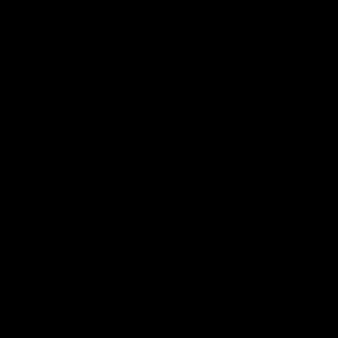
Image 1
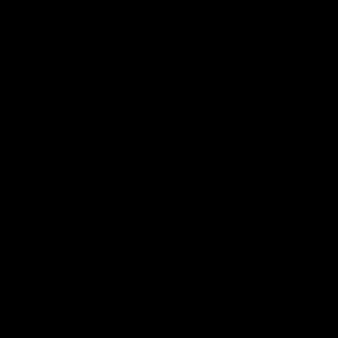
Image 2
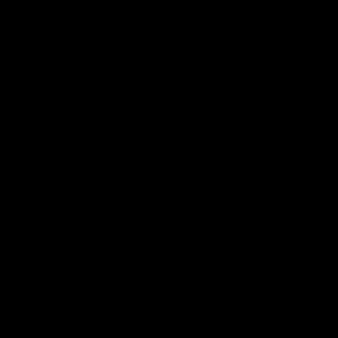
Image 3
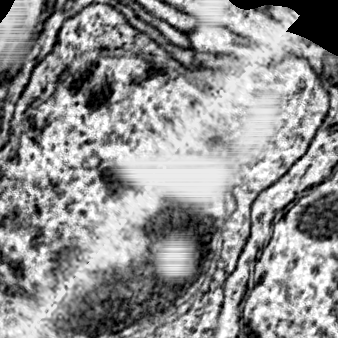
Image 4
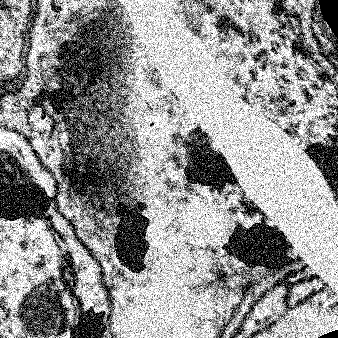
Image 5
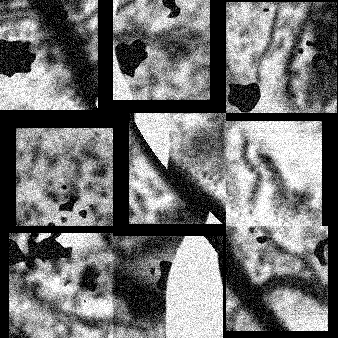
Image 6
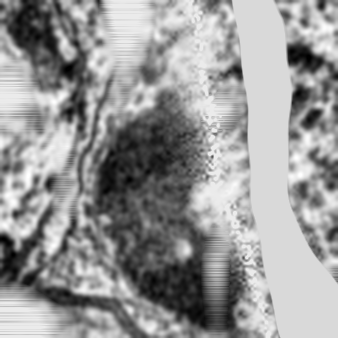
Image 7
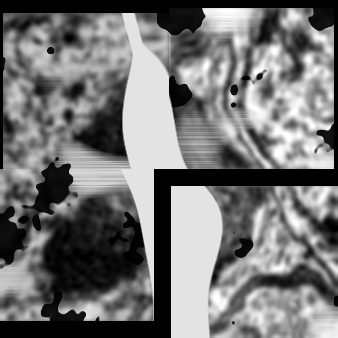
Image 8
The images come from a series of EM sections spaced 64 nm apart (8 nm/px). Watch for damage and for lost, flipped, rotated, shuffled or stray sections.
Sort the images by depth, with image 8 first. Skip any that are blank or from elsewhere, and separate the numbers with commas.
8, 7, 6, 5, 4

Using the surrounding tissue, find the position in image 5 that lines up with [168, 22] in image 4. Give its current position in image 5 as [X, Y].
[293, 284]

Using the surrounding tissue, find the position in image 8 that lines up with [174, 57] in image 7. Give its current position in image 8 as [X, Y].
[164, 41]

